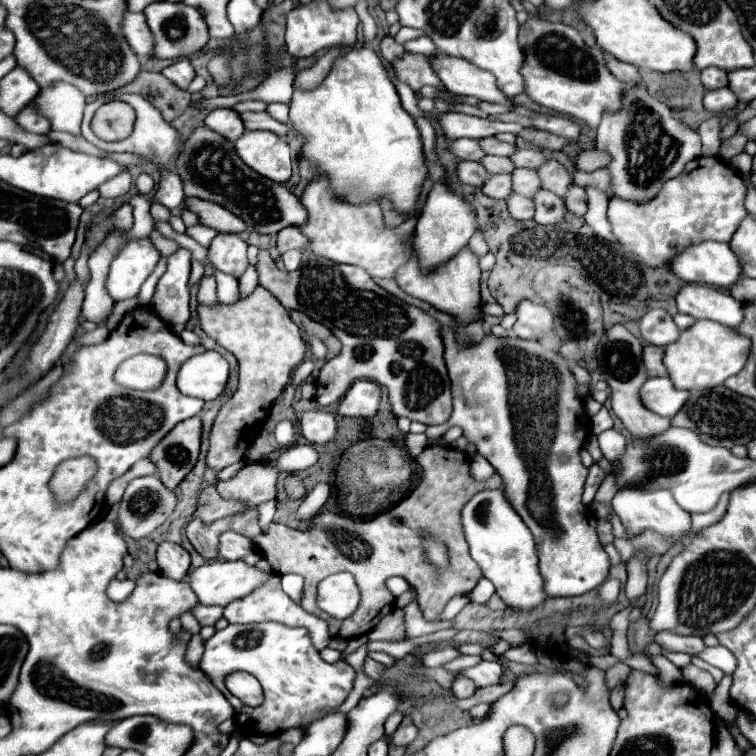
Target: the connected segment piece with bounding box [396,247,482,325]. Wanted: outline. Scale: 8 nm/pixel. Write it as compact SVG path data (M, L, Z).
M464 247L464 251L456 255L456 259L450 259L448 263L444 263L444 267L440 267L440 271L432 271L432 275L424 275L424 271L420 271L420 263L416 263L416 255L412 253L408 263L404 263L400 271L396 271L396 283L408 295L432 303L436 309L454 315L462 325L466 325L480 319L480 273L482 271L478 267L478 257L470 251L470 247Z

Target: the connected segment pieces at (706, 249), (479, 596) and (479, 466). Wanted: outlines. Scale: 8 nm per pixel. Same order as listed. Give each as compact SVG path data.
M716 241L686 249L674 259L670 269L688 283L704 283L722 289L730 289L744 277L740 259L732 253L730 245Z
M482 577L471 592L471 600L487 601L495 593L494 585L485 577Z
M476 455L476 459L472 459L472 477L476 481L484 481L492 475L494 475L494 467L482 455Z

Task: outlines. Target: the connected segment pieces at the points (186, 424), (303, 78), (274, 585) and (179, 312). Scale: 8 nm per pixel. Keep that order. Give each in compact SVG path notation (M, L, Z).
M192 417L178 423L152 451L150 459L158 467L158 477L168 489L176 489L194 469L202 441L202 419Z
M330 49L324 57L320 57L320 59L316 61L316 65L312 65L312 67L308 67L308 69L298 69L298 71L296 71L296 79L294 79L296 89L308 91L308 89L318 87L318 85L322 83L322 79L328 75L328 71L330 71L330 67L332 67L332 61L334 61L338 55L342 55L344 51L346 51L346 49Z
M274 573L270 575L270 579L266 583L262 583L258 587L258 591L252 591L248 593L246 597L240 597L232 603L228 603L224 607L224 617L228 619L228 623L260 623L260 621L278 621L278 623L284 623L288 627L306 627L310 631L310 637L316 645L318 651L322 651L324 647L328 647L330 643L330 633L328 633L328 625L326 621L318 619L316 615L312 613L306 613L298 603L294 603L280 587L280 575Z
M178 249L168 257L168 269L160 277L152 297L152 309L168 323L186 323L190 319L190 261L188 249Z

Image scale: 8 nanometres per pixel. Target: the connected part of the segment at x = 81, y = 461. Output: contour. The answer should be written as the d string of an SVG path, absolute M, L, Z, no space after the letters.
M89 456L66 460L60 463L60 467L56 467L50 479L52 493L62 503L68 503L68 499L80 495L80 491L86 487L88 479L92 479L94 473L96 473L96 461Z

